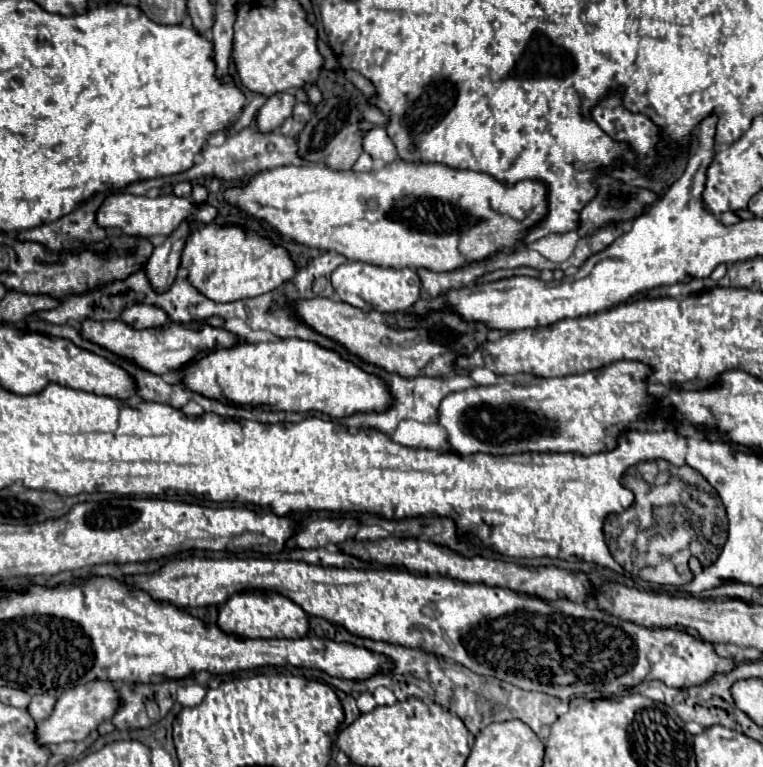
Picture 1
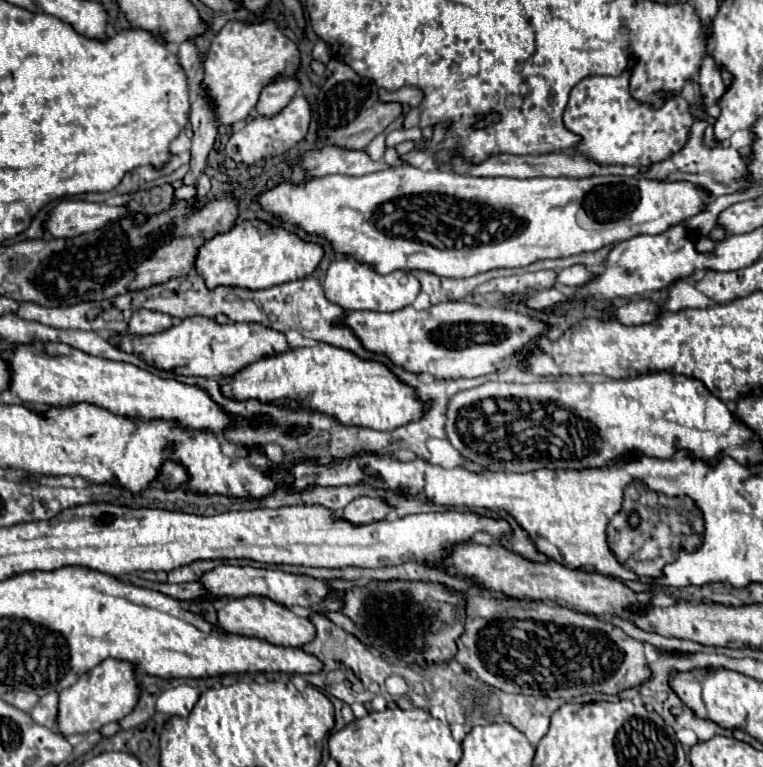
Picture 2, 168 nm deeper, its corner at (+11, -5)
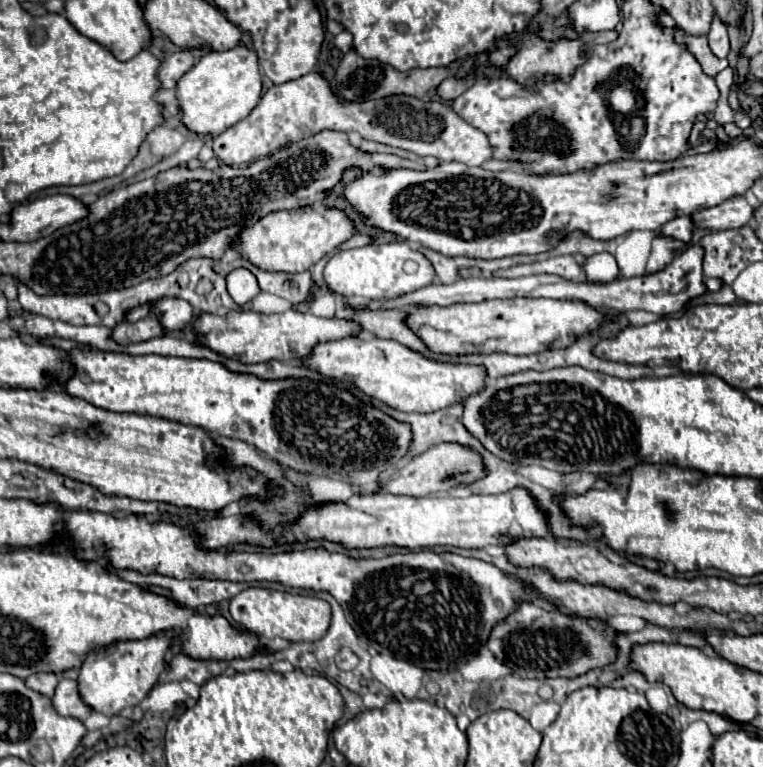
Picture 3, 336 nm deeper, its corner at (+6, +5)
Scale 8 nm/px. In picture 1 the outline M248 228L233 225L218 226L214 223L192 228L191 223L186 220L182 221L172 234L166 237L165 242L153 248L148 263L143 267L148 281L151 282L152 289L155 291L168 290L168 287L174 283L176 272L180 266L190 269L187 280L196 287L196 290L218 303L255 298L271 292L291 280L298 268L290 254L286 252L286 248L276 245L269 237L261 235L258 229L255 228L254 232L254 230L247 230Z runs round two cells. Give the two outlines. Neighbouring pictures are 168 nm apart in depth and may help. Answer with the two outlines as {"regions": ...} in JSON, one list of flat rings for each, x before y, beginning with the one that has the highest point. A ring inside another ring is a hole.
{"regions":[[[182,221,166,237,166,241,153,248,152,255,143,270,155,291,165,291,174,283,176,272,181,266,181,256,188,236,191,234,191,223]],[[209,223,191,229,181,256,181,266,190,269,187,277,196,290,218,303,255,298,282,286,295,276,297,266,286,252,259,230]]]}

